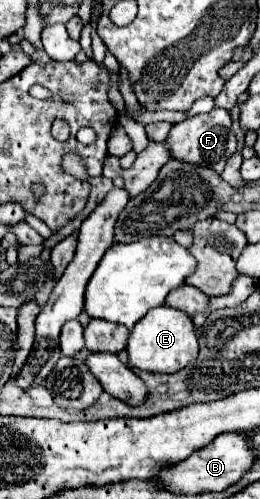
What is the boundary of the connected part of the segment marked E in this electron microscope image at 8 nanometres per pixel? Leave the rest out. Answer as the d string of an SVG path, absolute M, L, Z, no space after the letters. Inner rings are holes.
M167 305L151 309L151 313L147 313L133 327L129 343L127 343L127 353L129 353L129 365L137 369L145 369L153 373L175 373L183 369L199 353L199 343L197 343L191 317Z

